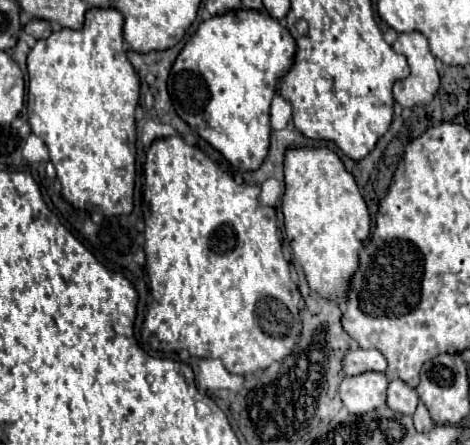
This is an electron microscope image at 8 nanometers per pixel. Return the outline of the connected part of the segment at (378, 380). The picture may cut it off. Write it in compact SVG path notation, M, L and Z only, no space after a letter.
M365 371L353 377L345 377L339 387L343 405L353 415L363 415L375 407L385 405L387 375L379 371Z

